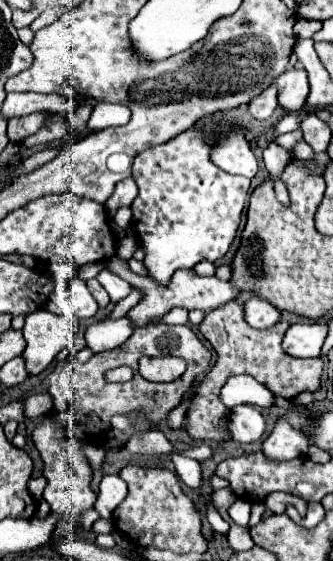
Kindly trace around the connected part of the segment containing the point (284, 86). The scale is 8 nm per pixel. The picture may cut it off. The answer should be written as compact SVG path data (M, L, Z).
M288 69L278 79L278 101L286 113L296 113L308 97L308 77L304 69Z

